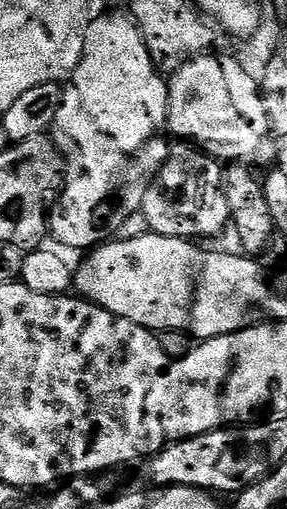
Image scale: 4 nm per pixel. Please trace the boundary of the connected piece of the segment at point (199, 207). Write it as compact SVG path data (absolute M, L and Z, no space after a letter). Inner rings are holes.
M184 142L177 143L177 145L177 148L175 145L174 151L160 167L160 172L153 184L148 187L142 211L149 229L163 236L173 236L183 240L200 238L196 236L216 236L230 224L230 197L224 182L225 169L221 161L212 159L199 147L189 146Z

